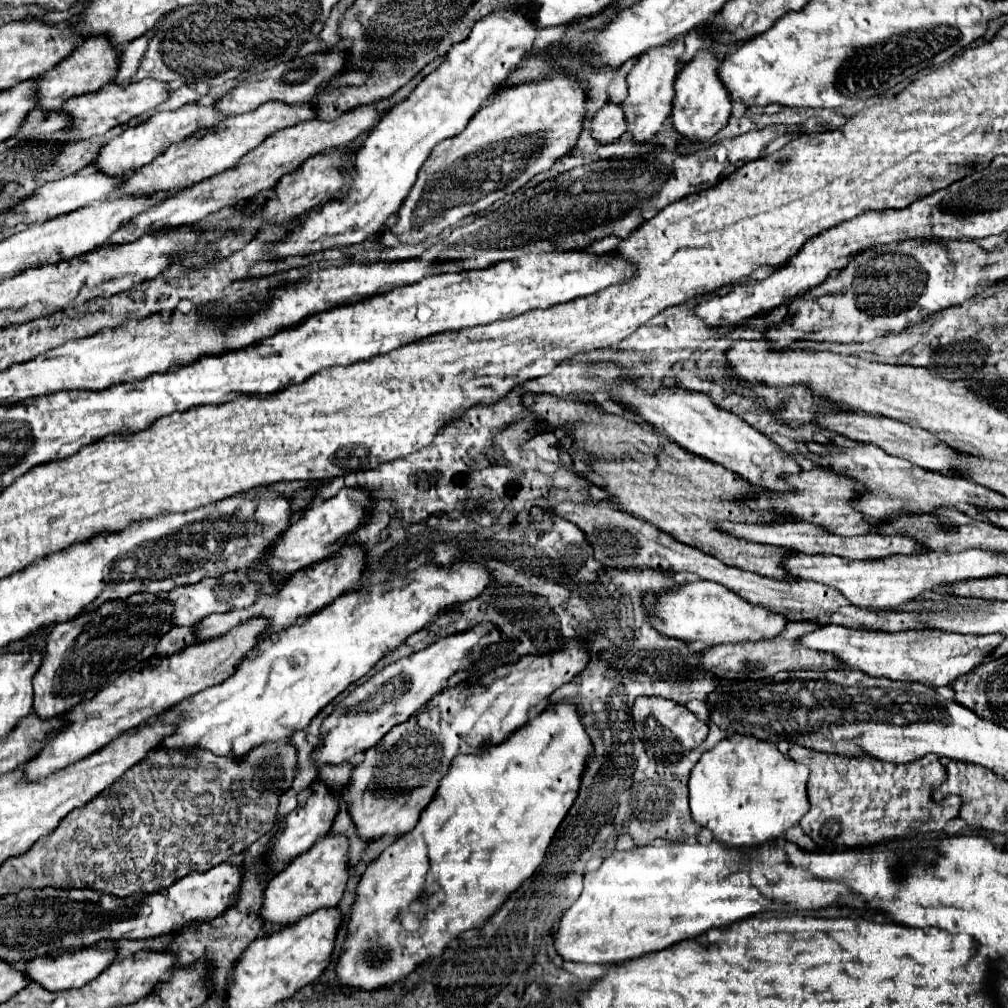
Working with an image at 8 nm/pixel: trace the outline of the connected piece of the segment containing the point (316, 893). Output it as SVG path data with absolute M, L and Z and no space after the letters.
M326 835L306 853L298 855L280 873L276 873L264 893L262 917L268 923L294 923L300 917L322 907L336 907L348 883L348 839L344 835Z

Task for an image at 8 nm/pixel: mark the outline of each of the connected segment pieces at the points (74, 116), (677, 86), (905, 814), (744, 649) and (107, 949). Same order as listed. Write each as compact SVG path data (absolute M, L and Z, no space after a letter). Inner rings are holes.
M138 81L138 83L126 85L124 89L116 89L116 85L106 85L94 93L84 93L84 95L68 99L62 105L60 113L70 117L70 127L68 127L72 131L70 143L90 139L94 135L104 135L118 123L120 125L128 123L132 117L138 117L142 113L156 109L168 97L168 91L164 87L166 87L166 83L160 83L160 81Z
M700 51L694 61L690 61L674 81L674 99L672 99L672 125L676 133L682 137L682 143L706 143L710 141L722 127L726 127L730 119L732 103L728 101L728 93L724 93L724 85L716 77L716 67L720 59L710 51Z
M794 745L788 755L810 767L810 811L799 825L820 849L854 847L860 843L942 831L950 819L958 817L962 803L958 795L948 795L942 801L932 799L932 789L942 785L946 777L946 769L938 757L928 755L908 765L892 765L870 755L830 755L800 745Z
M800 621L800 623L790 623L788 629L784 629L784 633L780 637L768 639L768 641L742 641L742 643L728 643L728 645L714 645L712 649L704 651L702 655L702 663L700 667L716 673L722 679L763 679L773 678L780 671L832 671L832 669L842 669L842 663L828 653L822 651L814 651L808 647L798 645L798 639L810 631L814 631L816 627L820 627L820 623L816 621ZM770 676L770 677L767 677Z
M98 941L96 945L78 949L78 951L68 951L56 957L36 957L26 965L26 975L44 985L44 989L48 991L64 991L64 989L72 989L72 987L82 987L86 983L90 983L94 977L98 977L104 969L108 969L112 965L112 961L116 959L116 947L114 941Z

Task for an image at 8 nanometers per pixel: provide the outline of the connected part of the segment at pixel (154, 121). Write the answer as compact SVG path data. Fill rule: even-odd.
M188 103L176 111L154 113L148 121L140 123L138 127L126 129L120 137L106 141L100 147L98 157L92 161L92 165L96 167L96 171L110 175L110 177L134 173L148 161L154 161L160 153L164 153L164 149L168 149L168 145L172 145L176 141L184 141L184 137L190 137L192 133L196 133L196 129L204 129L204 127L208 129L208 125L216 125L216 121L220 121L220 119L222 119L222 113L216 113L216 109L212 109L212 103L208 103L208 105Z

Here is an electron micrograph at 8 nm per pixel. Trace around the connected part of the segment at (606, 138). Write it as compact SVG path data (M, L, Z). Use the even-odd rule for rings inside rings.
M606 103L592 119L590 125L590 133L592 137L602 143L614 143L616 139L620 139L626 133L626 125L624 125L624 113L620 109L620 105L614 103Z

